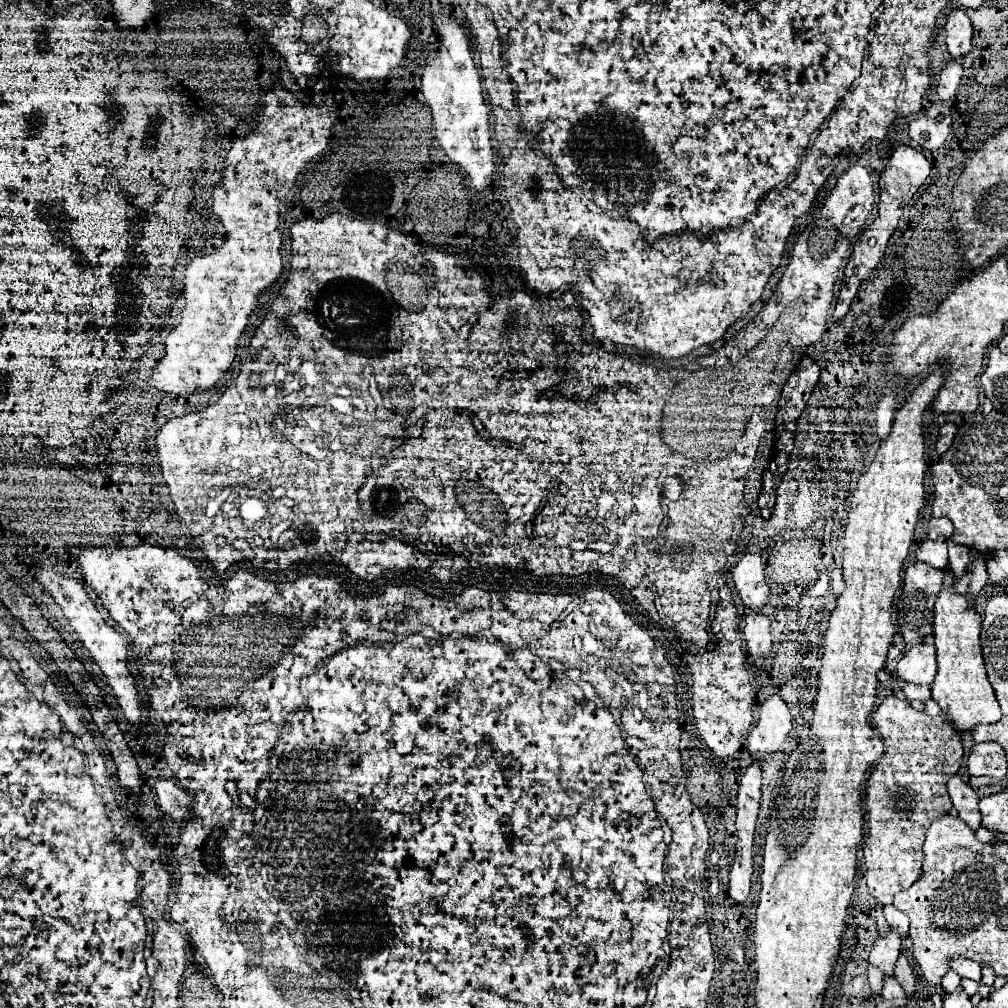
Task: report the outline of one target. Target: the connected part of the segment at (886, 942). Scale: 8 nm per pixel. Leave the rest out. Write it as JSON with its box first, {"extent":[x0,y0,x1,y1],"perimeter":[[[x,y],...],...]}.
{"extent":[869,931,901,977],"perimeter":[[[889,931],[887,937],[879,937],[869,953],[869,963],[877,967],[885,977],[895,977],[895,963],[901,953],[901,939],[895,931]]]}

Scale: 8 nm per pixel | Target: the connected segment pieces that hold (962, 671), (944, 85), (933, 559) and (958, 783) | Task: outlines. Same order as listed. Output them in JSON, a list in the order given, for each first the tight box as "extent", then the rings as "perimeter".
[{"extent":[931,567,1001,733],"perimeter":[[[949,567],[945,569],[945,575],[947,579],[943,581],[943,587],[939,591],[933,619],[933,637],[937,647],[939,671],[931,685],[931,699],[935,699],[941,711],[949,715],[955,731],[971,733],[977,725],[997,723],[1001,719],[1001,707],[987,679],[987,671],[981,657],[979,645],[981,617],[971,605],[967,605],[963,595],[955,595],[953,591],[955,577],[951,575]]]},{"extent":[937,61,963,101],"perimeter":[[[951,61],[941,77],[939,77],[939,83],[937,83],[937,93],[939,93],[939,99],[943,101],[949,101],[955,97],[957,93],[957,87],[961,83],[961,77],[963,77],[963,67],[957,63],[957,61]]]},{"extent":[917,537,947,569],"perimeter":[[[937,537],[935,541],[925,539],[921,547],[917,549],[917,559],[923,563],[929,563],[935,569],[945,569],[947,567],[947,541]]]},{"extent":[947,775,981,831],"perimeter":[[[957,775],[949,779],[947,789],[949,789],[949,797],[953,801],[953,807],[959,811],[959,817],[973,831],[977,831],[981,827],[981,813],[979,813],[979,807],[977,807],[977,803],[979,803],[977,793],[967,783],[963,783]]]}]

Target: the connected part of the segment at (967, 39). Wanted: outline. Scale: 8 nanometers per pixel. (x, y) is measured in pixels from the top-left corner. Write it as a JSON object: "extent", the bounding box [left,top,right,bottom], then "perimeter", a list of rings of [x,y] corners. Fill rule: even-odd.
{"extent":[945,11,973,59],"perimeter":[[[953,11],[947,17],[945,31],[947,31],[947,49],[953,55],[953,59],[961,59],[965,53],[969,53],[973,31],[965,11]]]}

